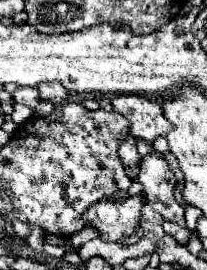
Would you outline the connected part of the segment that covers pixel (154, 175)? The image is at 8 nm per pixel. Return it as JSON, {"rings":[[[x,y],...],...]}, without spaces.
{"rings":[[[156,152],[142,158],[138,182],[144,186],[144,198],[146,202],[164,218],[170,222],[176,222],[180,226],[186,226],[184,220],[184,208],[174,198],[176,178],[166,164],[162,156]]]}

